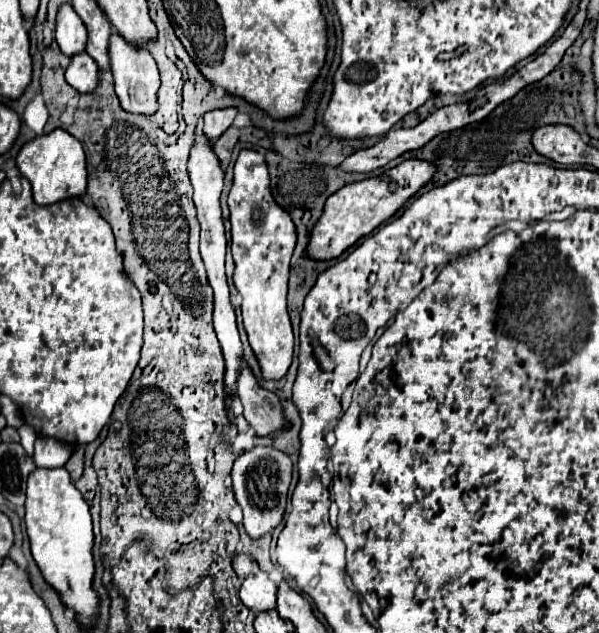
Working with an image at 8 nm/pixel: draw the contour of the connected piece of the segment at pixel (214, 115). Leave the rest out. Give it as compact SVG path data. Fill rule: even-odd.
M218 108L212 112L204 114L204 134L208 136L208 140L216 140L234 120L236 116L236 108Z

